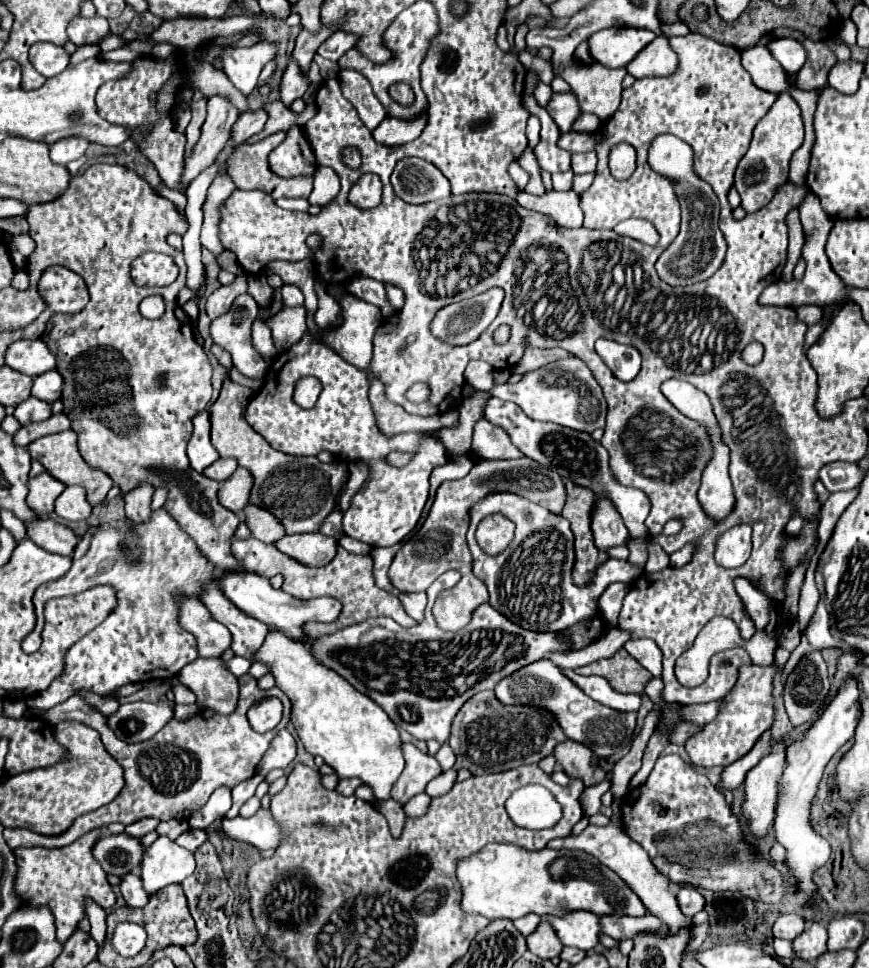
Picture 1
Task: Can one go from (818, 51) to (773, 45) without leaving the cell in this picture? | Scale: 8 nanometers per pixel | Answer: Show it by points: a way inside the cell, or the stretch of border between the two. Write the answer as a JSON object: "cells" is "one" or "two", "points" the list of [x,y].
{"cells":"two","points":[[775,38],[794,38],[798,42],[801,42],[802,46],[805,48],[807,54],[806,61],[804,62],[803,68],[798,73],[795,74]]}

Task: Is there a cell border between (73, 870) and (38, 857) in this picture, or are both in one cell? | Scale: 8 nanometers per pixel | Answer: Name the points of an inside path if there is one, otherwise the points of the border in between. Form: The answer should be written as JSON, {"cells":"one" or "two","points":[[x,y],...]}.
{"cells":"one","points":[[70,877]]}

